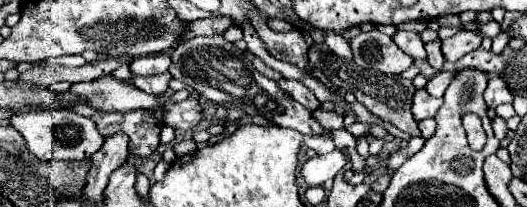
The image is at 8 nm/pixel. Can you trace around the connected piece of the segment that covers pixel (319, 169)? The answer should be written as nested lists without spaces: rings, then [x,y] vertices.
[[[332,151],[328,155],[316,155],[302,163],[302,177],[306,185],[322,185],[328,179],[334,179],[346,167],[346,157],[342,151]]]

